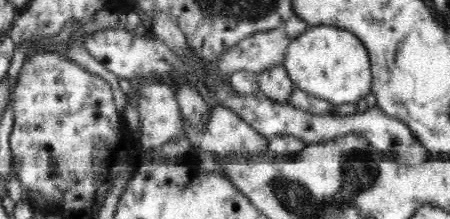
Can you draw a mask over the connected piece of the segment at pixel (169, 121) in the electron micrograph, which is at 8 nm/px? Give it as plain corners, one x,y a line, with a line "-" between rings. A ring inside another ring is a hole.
152,81
139,87
137,109
141,121
141,146
158,149
163,143
178,139
185,134
184,117
179,112
171,85

